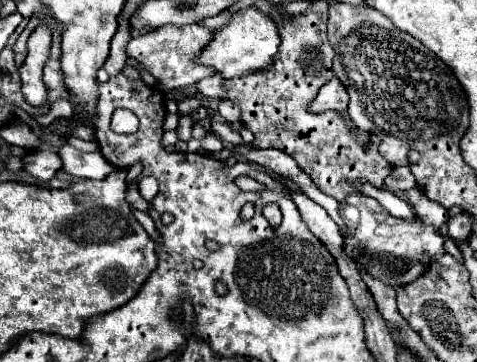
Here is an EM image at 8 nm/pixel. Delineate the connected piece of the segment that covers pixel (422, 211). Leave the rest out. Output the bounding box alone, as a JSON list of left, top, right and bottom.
[406,187,448,233]

